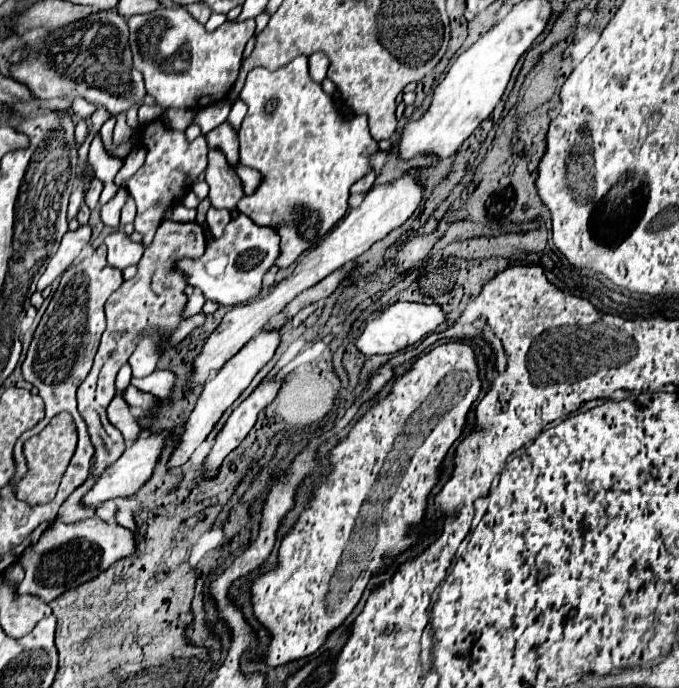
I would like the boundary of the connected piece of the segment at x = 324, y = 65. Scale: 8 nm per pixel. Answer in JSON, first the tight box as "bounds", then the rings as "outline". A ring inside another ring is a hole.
{"bounds":[308,53,328,83],"outline":[[[312,53],[308,57],[308,65],[310,65],[310,77],[320,83],[328,71],[328,57],[324,53]]]}

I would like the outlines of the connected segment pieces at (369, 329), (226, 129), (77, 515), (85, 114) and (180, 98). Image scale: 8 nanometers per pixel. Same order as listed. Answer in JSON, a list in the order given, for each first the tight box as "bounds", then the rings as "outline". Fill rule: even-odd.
[{"bounds":[356,303,446,355],"outline":[[[394,303],[390,305],[388,309],[384,309],[378,317],[370,319],[362,331],[362,335],[356,339],[356,349],[362,353],[362,355],[392,355],[392,353],[398,353],[414,343],[418,343],[424,335],[436,331],[436,327],[440,323],[444,323],[446,319],[446,313],[438,307],[438,305],[422,305],[422,303]]]},{"bounds":[206,123,238,165],"outline":[[[222,123],[214,131],[210,131],[206,135],[206,141],[212,149],[220,149],[228,157],[230,165],[238,163],[238,133],[230,127],[230,123]]]},{"bounds":[58,477,94,523],"outline":[[[90,477],[84,485],[80,485],[80,487],[62,503],[62,507],[60,507],[60,511],[58,511],[58,519],[60,519],[60,521],[64,521],[64,523],[74,523],[74,521],[78,521],[78,519],[86,519],[86,517],[92,517],[92,515],[94,515],[92,509],[80,505],[82,493],[90,491],[92,485],[94,485],[94,479]]]},{"bounds":[72,97,96,119],"outline":[[[76,97],[74,103],[72,103],[72,113],[74,113],[78,119],[88,119],[94,111],[96,111],[96,107],[94,107],[92,103],[88,103],[86,99],[82,99],[82,97]]]},{"bounds":[128,7,256,109],"outline":[[[172,7],[134,15],[128,19],[128,27],[134,67],[142,73],[146,91],[164,109],[196,109],[218,103],[227,96],[238,77],[242,53],[248,39],[254,35],[256,23],[254,19],[242,23],[226,21],[216,31],[208,33],[184,7]]]}]

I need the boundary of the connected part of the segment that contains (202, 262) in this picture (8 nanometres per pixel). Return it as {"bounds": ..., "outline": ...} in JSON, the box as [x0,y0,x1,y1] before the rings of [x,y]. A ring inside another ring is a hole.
{"bounds":[174,215,280,305],"outline":[[[238,215],[232,219],[220,239],[208,237],[206,251],[198,259],[178,259],[174,267],[184,275],[186,283],[218,305],[238,305],[256,297],[262,289],[264,273],[278,257],[280,237],[272,227],[258,227],[250,217]],[[218,255],[226,255],[226,263],[218,263]]]}

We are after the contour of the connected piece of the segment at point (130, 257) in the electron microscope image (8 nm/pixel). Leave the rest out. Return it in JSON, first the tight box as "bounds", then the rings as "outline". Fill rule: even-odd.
{"bounds":[104,229,144,269],"outline":[[[122,229],[110,233],[104,243],[108,247],[108,263],[116,269],[126,269],[128,265],[136,265],[144,253],[142,243],[129,239]]]}

